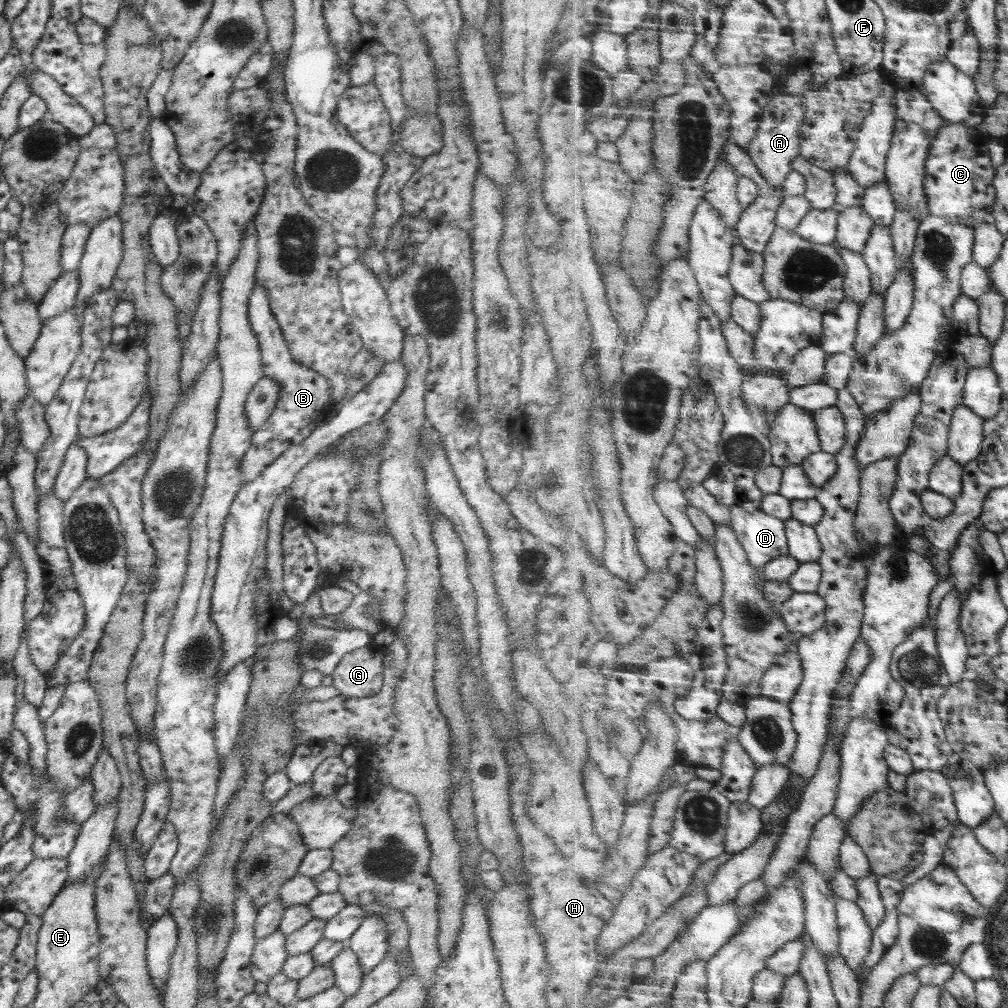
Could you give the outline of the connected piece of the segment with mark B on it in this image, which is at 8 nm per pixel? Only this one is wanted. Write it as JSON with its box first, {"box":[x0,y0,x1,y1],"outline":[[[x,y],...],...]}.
{"box":[240,284,331,485],"outline":[[[259,284],[255,285],[250,295],[248,314],[252,330],[259,340],[264,374],[275,378],[280,383],[281,391],[276,408],[268,420],[257,431],[254,431],[251,445],[244,455],[244,462],[240,466],[244,485],[258,477],[258,474],[262,473],[270,463],[274,463],[289,446],[300,444],[317,427],[331,393],[327,378],[293,359],[278,321],[271,314],[266,291]]]}

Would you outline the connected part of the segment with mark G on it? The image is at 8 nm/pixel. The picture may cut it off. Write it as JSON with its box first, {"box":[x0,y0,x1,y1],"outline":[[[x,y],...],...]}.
{"box":[333,645,384,698],"outline":[[[375,645],[347,652],[333,670],[334,688],[346,697],[364,698],[383,685],[384,651]]]}

